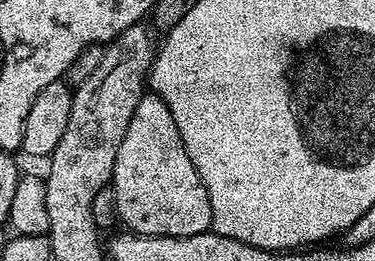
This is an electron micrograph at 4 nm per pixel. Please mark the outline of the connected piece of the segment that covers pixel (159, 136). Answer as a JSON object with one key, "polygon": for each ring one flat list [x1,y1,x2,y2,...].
{"polygon":[[152,92,142,96,131,124,127,124,127,136,123,136,119,156,115,156,111,189,115,192,117,217,129,225,126,227,132,233,182,238,206,233,212,227,207,188,199,180,187,148,183,148,171,108]]}

